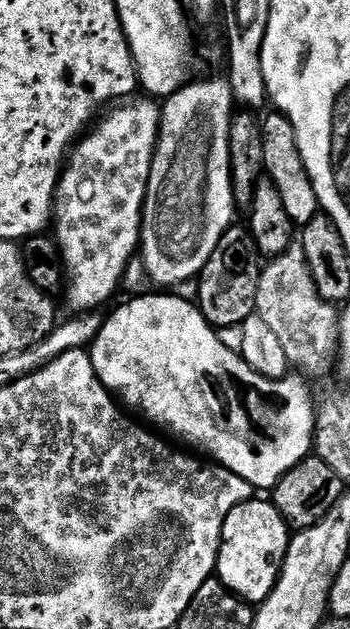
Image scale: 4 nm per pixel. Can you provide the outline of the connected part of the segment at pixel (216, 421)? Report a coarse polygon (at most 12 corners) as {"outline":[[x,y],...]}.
{"outline":[[175,292],[89,343],[112,395],[252,488],[308,457],[306,390]]}

